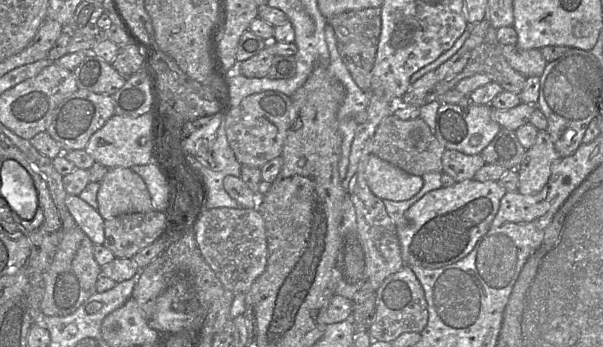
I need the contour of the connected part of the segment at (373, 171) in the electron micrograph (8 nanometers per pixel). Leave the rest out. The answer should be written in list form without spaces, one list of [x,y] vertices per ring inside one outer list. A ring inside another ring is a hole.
[[[371,154],[364,175],[371,192],[381,200],[408,200],[421,190],[424,183],[422,176],[408,174]]]

